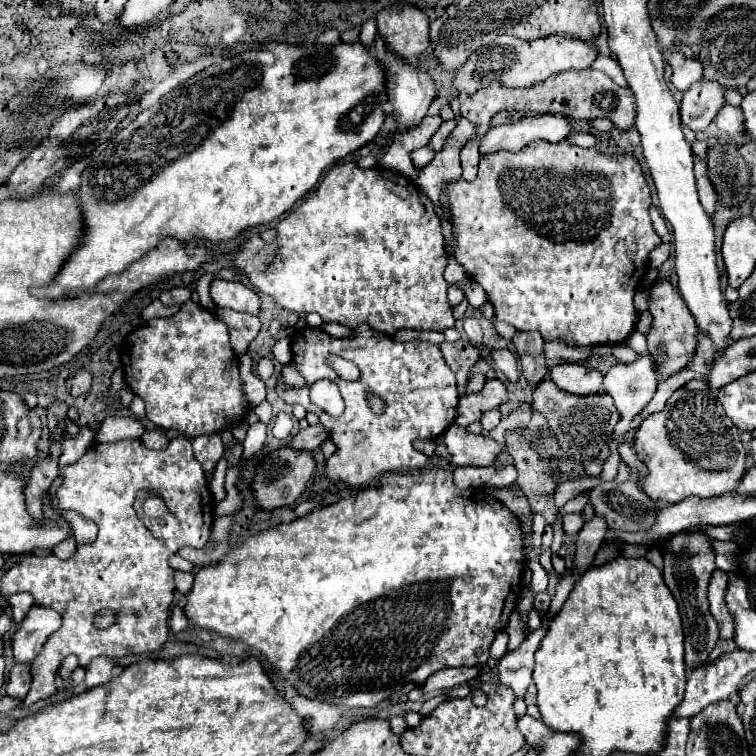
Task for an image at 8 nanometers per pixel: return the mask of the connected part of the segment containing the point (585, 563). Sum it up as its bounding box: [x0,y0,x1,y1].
[572,516,608,576]

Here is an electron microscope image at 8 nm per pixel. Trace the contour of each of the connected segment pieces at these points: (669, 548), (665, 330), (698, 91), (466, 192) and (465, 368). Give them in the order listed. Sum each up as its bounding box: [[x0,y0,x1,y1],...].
[[658,530,736,668],[648,278,698,380],[680,78,724,132],[448,142,660,346],[440,340,480,394]]

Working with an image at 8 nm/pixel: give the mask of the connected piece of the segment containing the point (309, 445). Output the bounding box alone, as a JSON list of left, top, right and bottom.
[290,426,328,450]

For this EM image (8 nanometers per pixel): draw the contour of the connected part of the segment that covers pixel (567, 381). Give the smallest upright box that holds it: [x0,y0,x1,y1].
[550,364,602,396]

